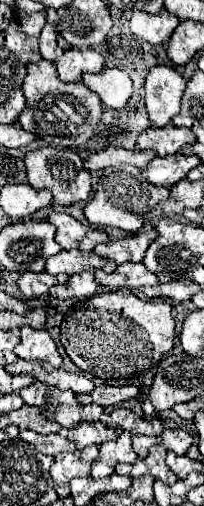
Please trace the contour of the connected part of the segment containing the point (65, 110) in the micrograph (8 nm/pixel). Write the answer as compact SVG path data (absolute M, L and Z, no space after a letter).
M41 59L37 63L27 63L27 77L23 83L23 95L27 99L27 107L19 115L19 123L25 131L31 131L39 139L47 139L51 147L79 147L87 143L95 135L95 127L99 125L103 105L99 103L99 95L85 87L85 83L63 83L57 77L55 63Z

